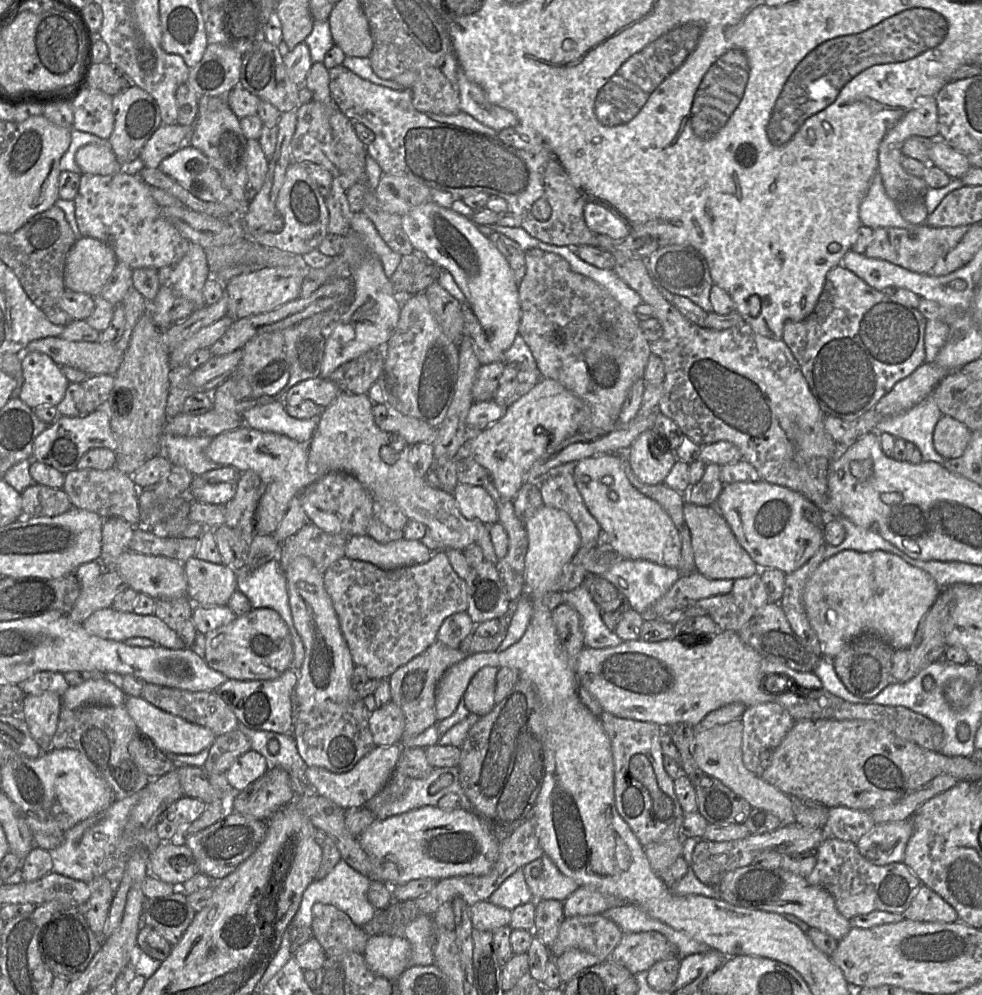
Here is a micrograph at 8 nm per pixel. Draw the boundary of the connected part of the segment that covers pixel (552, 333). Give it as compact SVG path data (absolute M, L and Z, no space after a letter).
M533 248L525 252L526 273L522 281L518 285L519 301L521 307L521 318L518 334L520 334L529 346L536 366L542 378L552 379L561 383L566 389L574 393L583 400L590 408L590 417L581 426L578 432L589 432L590 430L606 430L614 429L619 420L618 416L621 407L627 397L631 386L640 378L644 379L645 367L651 355L650 342L645 338L639 328L640 321L634 313L628 312L610 293L595 282L593 279L582 274L574 272L568 261L560 255L546 252L538 248Z

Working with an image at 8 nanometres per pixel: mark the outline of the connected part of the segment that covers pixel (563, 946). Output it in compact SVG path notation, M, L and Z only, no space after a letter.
M602 914L567 917L556 939L547 948L554 958L575 948L596 956L602 962L609 959L622 934L620 927Z

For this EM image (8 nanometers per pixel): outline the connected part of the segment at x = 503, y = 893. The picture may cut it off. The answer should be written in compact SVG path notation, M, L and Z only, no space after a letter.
M518 869L499 886L487 901L512 911L532 899L533 896L525 881L523 869Z

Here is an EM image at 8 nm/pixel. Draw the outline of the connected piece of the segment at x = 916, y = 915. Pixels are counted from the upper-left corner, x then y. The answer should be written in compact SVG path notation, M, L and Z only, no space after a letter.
M924 885L920 886L915 897L911 901L910 906L902 913L902 916L906 920L917 922L954 923L958 920L955 909L950 904L948 904L941 896Z

